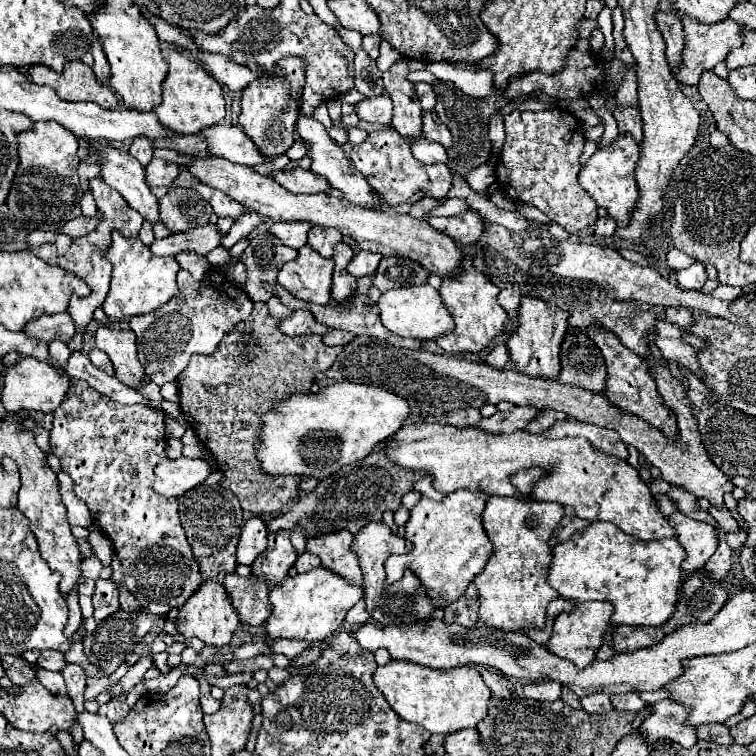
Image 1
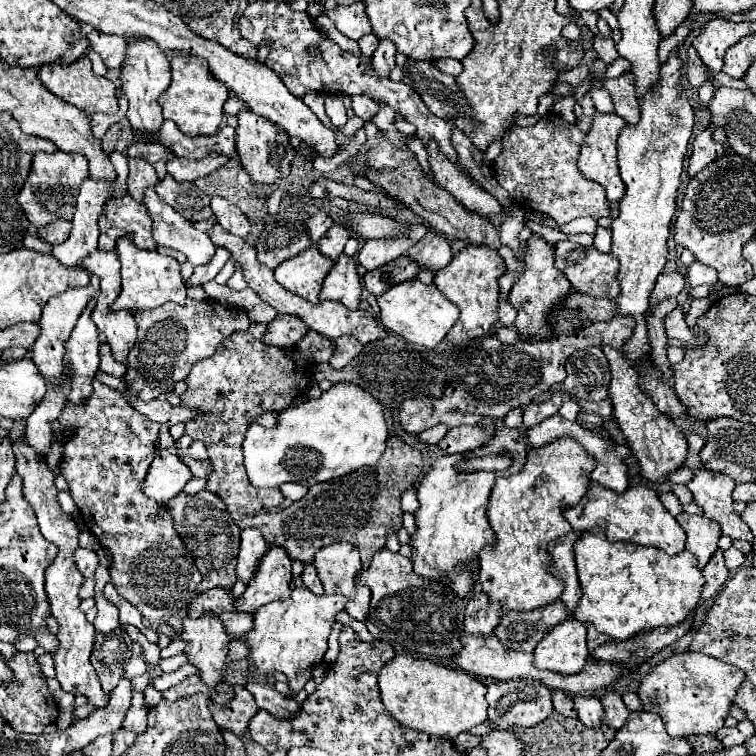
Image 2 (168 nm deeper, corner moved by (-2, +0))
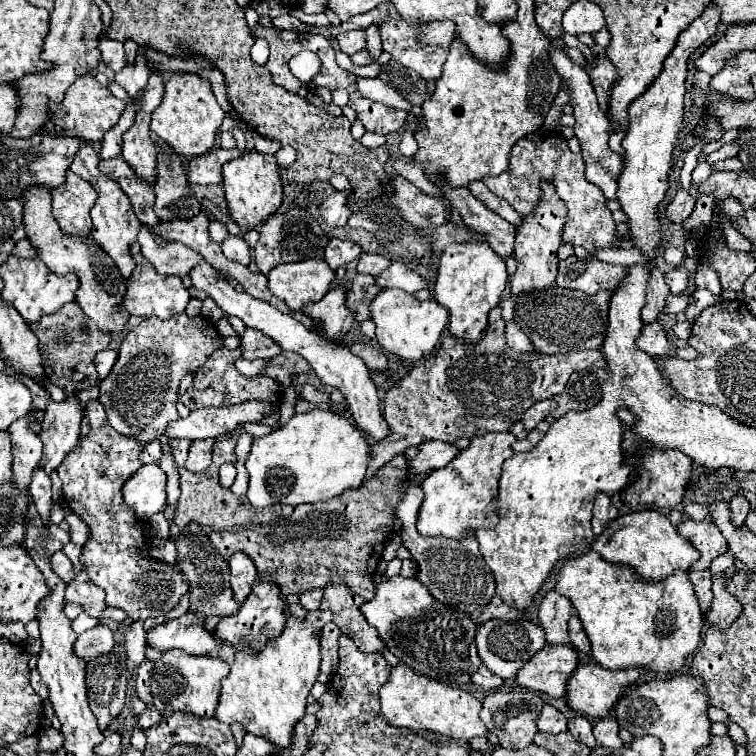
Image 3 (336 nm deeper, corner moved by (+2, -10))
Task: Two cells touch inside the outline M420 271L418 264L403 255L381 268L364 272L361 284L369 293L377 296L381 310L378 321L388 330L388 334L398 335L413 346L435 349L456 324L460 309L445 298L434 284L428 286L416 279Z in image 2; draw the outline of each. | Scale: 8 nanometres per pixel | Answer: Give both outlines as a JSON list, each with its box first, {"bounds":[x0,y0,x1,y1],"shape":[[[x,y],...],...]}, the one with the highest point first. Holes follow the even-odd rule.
[{"bounds":[361,255,420,297],"shape":[[[403,255],[381,268],[364,272],[361,284],[369,293],[378,297],[386,290],[392,288],[392,286],[396,286],[396,284],[416,279],[420,271],[418,264],[413,263],[412,260]]]},{"bounds":[377,279,460,349],"shape":[[[418,279],[406,280],[392,286],[377,297],[377,303],[381,310],[378,321],[388,330],[388,334],[398,335],[410,345],[423,346],[425,349],[437,348],[460,316],[458,306],[445,298],[434,284],[428,286]]]}]

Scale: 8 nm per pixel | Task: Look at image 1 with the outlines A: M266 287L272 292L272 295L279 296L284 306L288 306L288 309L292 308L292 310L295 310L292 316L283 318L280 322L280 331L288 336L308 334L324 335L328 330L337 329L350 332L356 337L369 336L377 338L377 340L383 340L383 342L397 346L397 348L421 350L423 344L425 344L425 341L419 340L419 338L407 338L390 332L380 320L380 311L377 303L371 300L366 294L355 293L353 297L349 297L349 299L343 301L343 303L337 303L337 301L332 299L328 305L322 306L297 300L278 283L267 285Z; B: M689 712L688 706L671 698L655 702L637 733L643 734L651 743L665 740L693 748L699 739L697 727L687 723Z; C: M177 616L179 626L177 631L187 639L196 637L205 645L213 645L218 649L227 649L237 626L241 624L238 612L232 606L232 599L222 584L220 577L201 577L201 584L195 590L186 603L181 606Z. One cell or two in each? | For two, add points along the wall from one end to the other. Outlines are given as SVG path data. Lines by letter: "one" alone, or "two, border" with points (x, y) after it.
A: two, border (295, 310), (298, 308), (307, 309), (330, 329)
B: one
C: one

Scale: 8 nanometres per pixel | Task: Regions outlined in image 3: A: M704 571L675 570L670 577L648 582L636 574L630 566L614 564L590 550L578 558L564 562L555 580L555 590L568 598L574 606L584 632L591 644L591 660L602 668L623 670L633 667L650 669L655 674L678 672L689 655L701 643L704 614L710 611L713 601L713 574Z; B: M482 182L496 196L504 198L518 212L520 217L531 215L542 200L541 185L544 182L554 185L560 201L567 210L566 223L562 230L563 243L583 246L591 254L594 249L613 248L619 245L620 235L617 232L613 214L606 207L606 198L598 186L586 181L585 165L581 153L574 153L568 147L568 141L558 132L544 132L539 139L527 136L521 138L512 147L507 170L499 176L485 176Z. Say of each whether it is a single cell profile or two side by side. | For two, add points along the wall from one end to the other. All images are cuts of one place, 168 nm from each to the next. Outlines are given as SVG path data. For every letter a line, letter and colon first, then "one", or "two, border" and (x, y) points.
A: two, border (688, 571), (687, 575), (693, 585), (698, 605), (704, 613)
B: one

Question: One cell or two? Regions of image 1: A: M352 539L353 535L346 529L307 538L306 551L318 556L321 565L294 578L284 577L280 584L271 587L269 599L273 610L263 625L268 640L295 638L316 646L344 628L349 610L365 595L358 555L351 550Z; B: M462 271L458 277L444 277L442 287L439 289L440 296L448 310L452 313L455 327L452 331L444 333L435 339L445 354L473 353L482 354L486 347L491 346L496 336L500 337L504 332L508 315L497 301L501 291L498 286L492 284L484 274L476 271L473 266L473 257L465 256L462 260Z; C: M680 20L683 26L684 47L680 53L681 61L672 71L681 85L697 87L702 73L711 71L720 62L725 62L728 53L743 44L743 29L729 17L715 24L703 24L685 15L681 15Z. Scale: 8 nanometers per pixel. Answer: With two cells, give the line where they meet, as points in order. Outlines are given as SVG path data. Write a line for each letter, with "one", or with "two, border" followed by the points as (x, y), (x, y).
A: two, border (321, 565), (339, 572), (346, 579), (362, 586)
B: one
C: one

